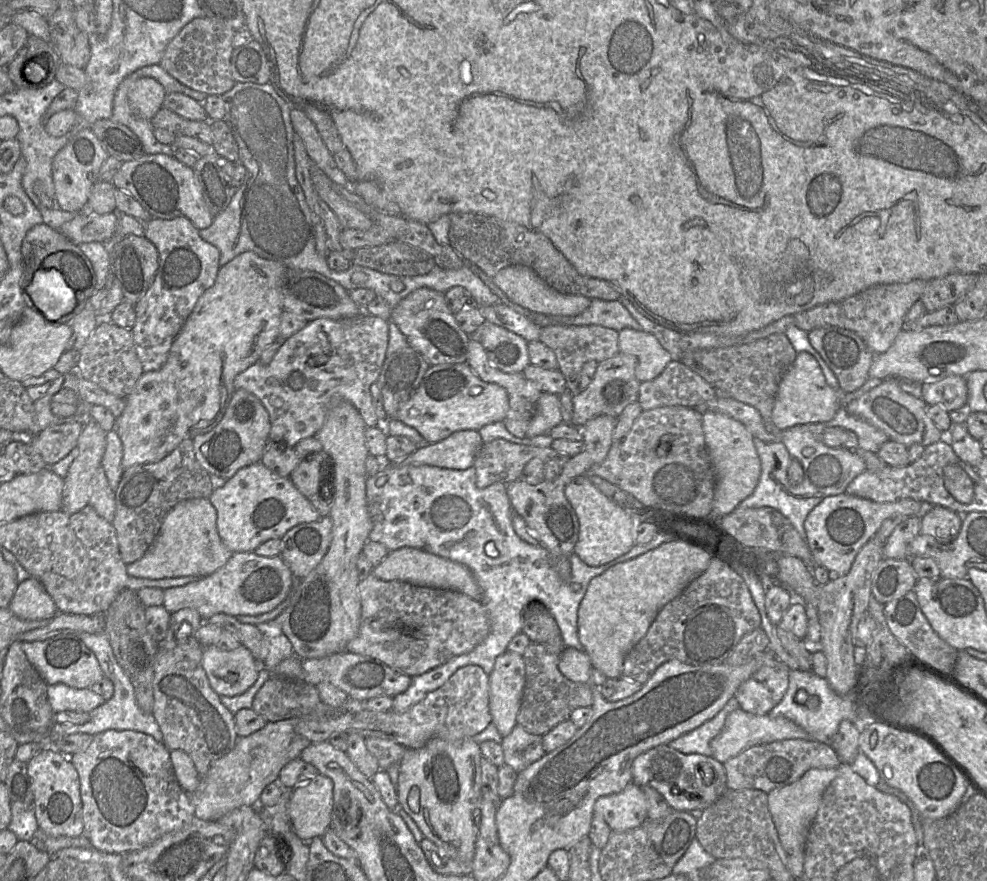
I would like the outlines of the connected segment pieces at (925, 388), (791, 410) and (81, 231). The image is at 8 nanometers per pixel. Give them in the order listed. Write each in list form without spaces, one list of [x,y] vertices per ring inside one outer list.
[[[948,376],[937,381],[925,382],[922,384],[922,397],[921,398],[924,400],[924,402],[928,406],[938,405],[938,406],[941,406],[943,409],[945,409],[947,412],[949,412],[952,417],[952,423],[953,423],[953,416],[955,416],[955,414],[964,412],[966,405],[967,405],[968,387],[967,387],[966,378],[963,376]]]
[[[808,352],[798,353],[782,378],[772,411],[772,423],[781,431],[794,426],[829,422],[840,408],[841,392],[830,387],[816,358]]]
[[[117,211],[106,215],[76,214],[72,220],[61,226],[59,232],[76,245],[89,242],[107,244],[116,233],[118,214]]]

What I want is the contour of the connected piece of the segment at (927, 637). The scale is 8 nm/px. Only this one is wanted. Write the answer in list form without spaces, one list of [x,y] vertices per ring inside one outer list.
[[[909,591],[902,597],[884,605],[884,615],[893,636],[911,653],[934,667],[955,673],[958,651],[946,643],[933,630],[923,614],[915,592]]]

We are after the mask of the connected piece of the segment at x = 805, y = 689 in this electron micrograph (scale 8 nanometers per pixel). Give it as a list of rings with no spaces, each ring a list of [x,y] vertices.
[[[790,671],[788,689],[781,702],[768,714],[772,717],[783,717],[807,731],[812,740],[831,744],[843,720],[854,721],[857,717],[857,707],[854,695],[842,696],[836,693],[825,678],[812,671]]]

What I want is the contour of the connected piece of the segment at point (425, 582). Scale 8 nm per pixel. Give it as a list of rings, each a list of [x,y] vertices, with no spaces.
[[[402,547],[391,551],[389,555],[373,569],[372,573],[384,581],[398,580],[418,586],[455,590],[476,601],[481,601],[482,599],[482,590],[472,572],[466,566],[418,548]]]

